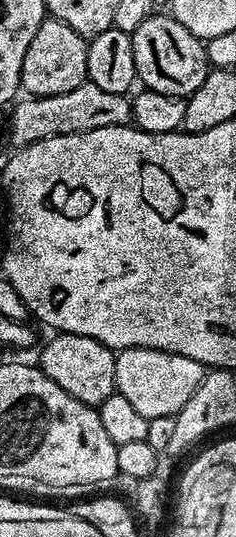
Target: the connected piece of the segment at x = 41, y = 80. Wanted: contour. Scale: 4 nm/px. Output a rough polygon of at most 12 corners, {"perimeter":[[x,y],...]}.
{"perimeter":[[51,16],[22,60],[25,95],[58,96],[88,77],[88,42]]}

